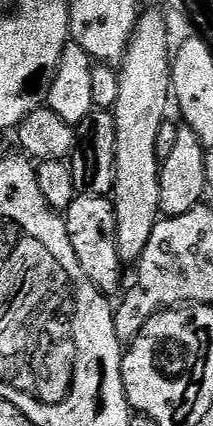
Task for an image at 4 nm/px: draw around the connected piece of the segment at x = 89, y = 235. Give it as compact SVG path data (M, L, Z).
M79 193L64 212L64 217L72 240L72 252L76 252L80 268L84 268L84 276L88 276L103 294L114 296L122 282L124 263L118 251L118 221L113 201L106 196Z

